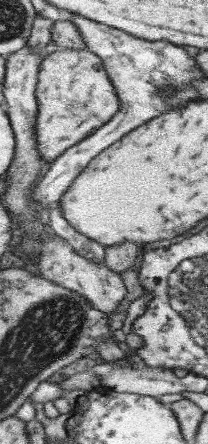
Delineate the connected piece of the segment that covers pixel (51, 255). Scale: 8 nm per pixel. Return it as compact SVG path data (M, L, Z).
M58 234L52 240L44 242L44 248L40 252L40 259L36 264L36 268L40 270L44 277L54 280L56 284L86 296L90 300L90 304L94 304L94 308L102 310L106 315L114 312L114 308L118 306L118 302L126 294L126 290L122 286L122 280L118 278L116 272L106 268L106 265L102 264L102 262L90 260L89 257L82 256L72 248L72 244L68 240L64 240Z

